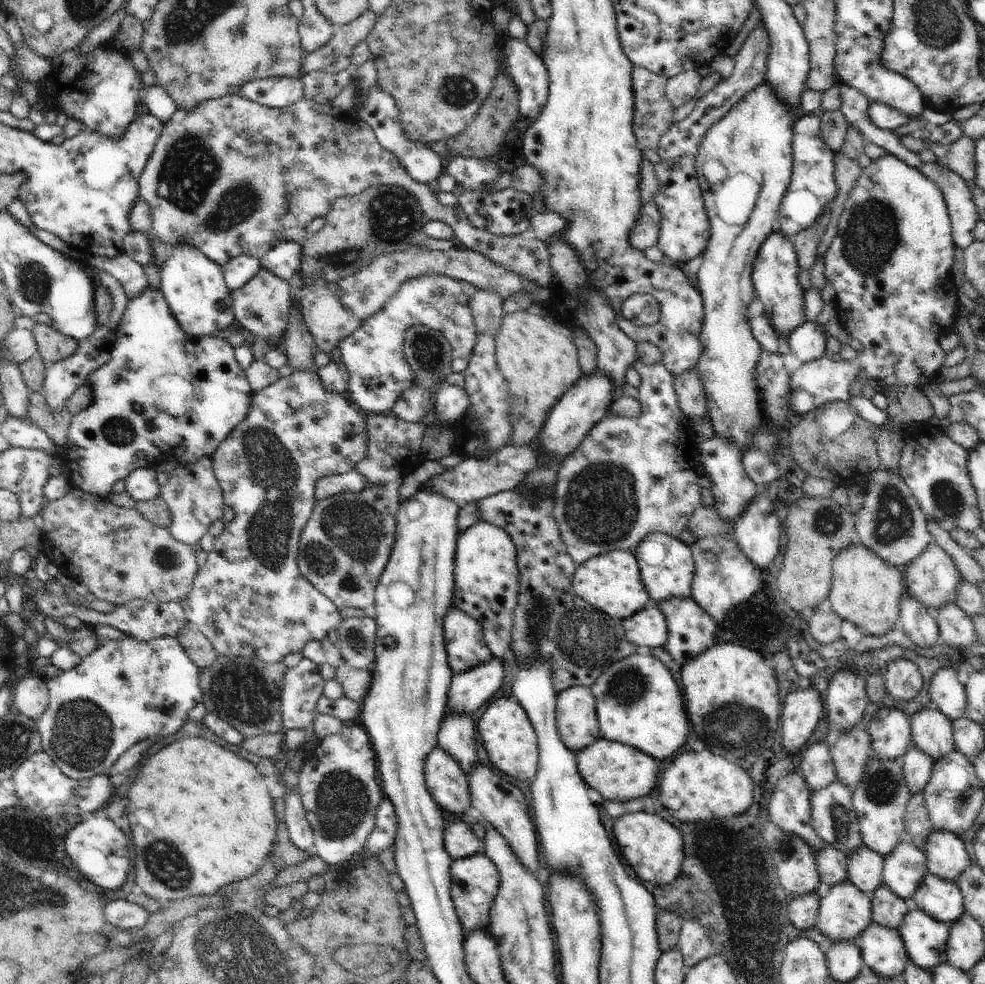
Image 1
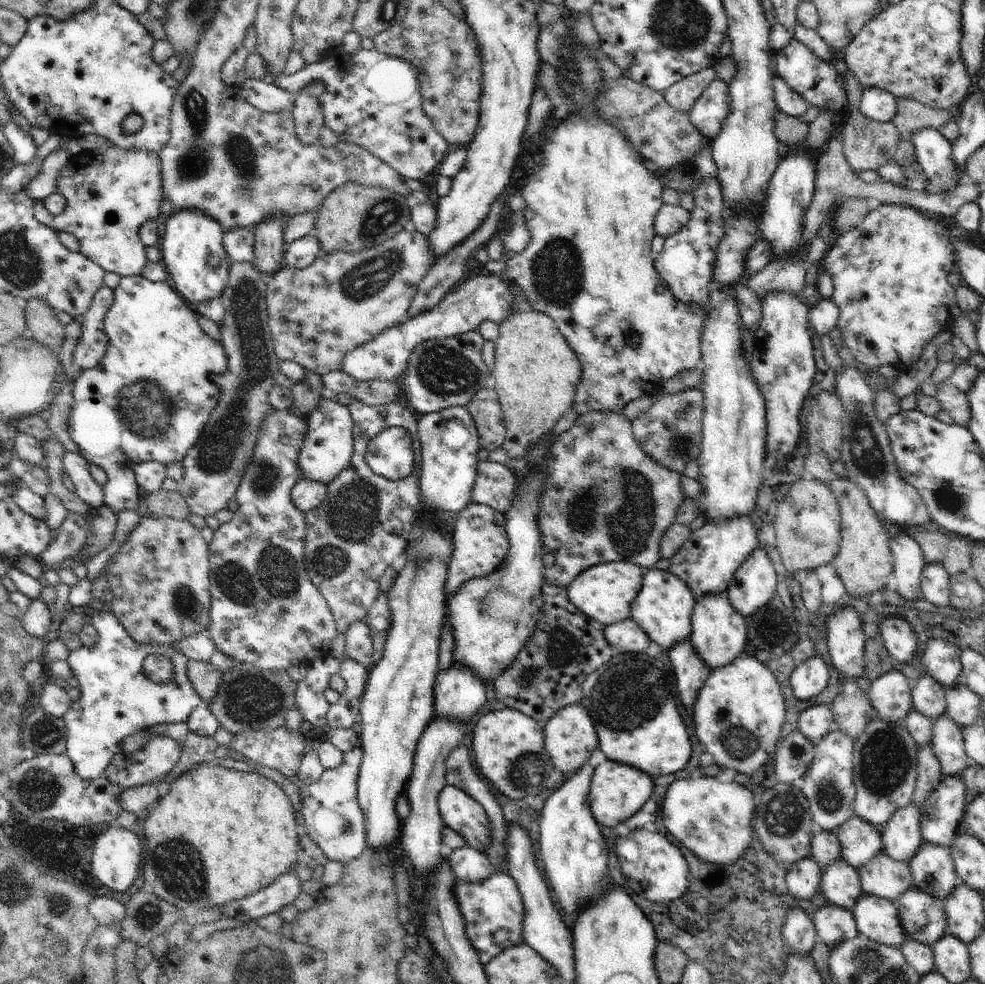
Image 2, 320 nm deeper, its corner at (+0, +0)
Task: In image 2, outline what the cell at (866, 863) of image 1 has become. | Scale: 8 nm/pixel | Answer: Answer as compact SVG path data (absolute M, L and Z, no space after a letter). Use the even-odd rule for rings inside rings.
M853 815L848 822L834 830L838 836L842 857L854 869L859 870L883 851L879 828Z

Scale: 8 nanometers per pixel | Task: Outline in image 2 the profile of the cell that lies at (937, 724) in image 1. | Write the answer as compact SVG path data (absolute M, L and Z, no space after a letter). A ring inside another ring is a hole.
M922 673L912 690L913 709L932 722L946 712L945 689L932 676Z

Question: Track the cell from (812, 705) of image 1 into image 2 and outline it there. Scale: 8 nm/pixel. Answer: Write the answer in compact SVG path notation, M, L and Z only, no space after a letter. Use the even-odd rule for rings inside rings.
M816 653L810 660L802 662L794 670L790 684L792 692L800 700L808 700L826 690L830 681L830 666Z

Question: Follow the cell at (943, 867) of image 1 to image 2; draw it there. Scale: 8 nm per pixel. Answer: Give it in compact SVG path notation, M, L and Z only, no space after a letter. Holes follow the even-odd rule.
M960 776L943 778L940 786L921 807L921 834L924 842L949 848L962 831L966 794Z

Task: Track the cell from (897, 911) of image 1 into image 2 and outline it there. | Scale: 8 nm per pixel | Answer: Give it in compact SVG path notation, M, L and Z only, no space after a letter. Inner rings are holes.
M884 851L876 854L858 872L864 895L886 898L890 902L900 900L913 884L909 864L896 862Z

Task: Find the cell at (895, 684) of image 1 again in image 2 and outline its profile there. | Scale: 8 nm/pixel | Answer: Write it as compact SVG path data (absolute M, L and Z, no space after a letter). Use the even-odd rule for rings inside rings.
M886 616L878 624L880 629L878 638L894 662L908 662L918 646L916 634L912 626L909 626L908 620L904 620L902 616Z

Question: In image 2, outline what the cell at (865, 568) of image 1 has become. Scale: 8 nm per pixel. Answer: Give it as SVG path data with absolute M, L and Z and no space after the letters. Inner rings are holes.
M835 476L830 485L840 508L841 534L839 552L831 565L846 587L846 592L864 598L872 592L883 590L888 584L888 576L893 572L893 555L889 546L891 536L878 514L870 508L866 494L855 480Z

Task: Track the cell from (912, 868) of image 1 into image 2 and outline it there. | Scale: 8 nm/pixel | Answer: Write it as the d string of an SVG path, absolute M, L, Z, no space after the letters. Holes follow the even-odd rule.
M908 804L900 808L888 824L880 829L883 851L896 860L910 864L920 846L924 843L921 828L921 808L916 804Z

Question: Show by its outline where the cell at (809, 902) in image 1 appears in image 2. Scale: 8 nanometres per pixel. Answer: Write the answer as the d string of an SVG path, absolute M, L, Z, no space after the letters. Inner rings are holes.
M810 855L788 866L785 884L794 900L811 900L821 889L823 870Z

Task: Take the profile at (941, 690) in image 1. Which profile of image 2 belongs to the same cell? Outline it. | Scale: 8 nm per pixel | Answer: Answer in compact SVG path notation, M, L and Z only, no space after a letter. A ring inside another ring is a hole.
M942 638L930 640L922 656L923 673L932 676L944 689L961 681L961 650Z

